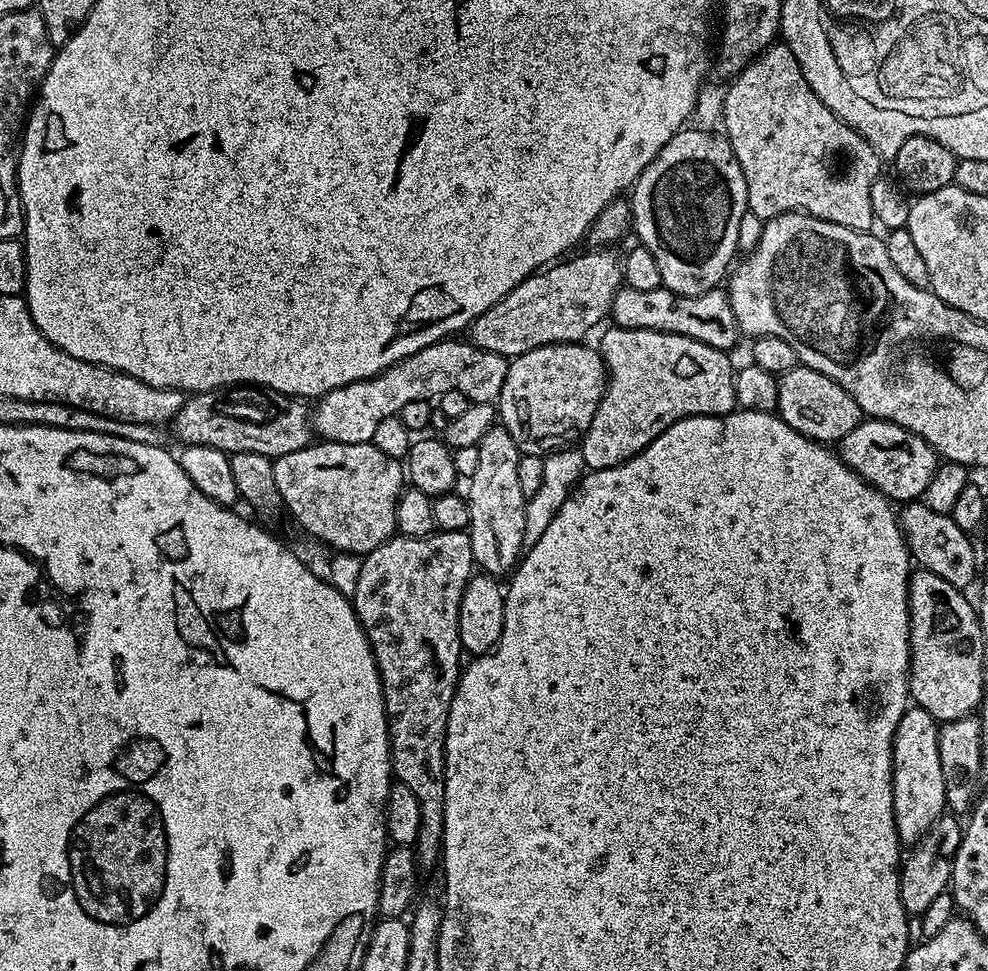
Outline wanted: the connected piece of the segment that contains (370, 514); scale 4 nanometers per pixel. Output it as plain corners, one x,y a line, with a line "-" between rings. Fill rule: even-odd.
313,442
308,447
298,450
294,454
282,454
275,457
272,462
274,470
274,486
278,486
278,494
282,501
283,507
288,507
288,512
313,536
316,540
321,540
324,544
329,544
332,550
336,552
354,552
363,554
382,546
382,542
391,540
397,535
396,526
396,507
400,501
400,494
406,487
406,468
399,459
388,457
369,442
366,444
333,444
331,442

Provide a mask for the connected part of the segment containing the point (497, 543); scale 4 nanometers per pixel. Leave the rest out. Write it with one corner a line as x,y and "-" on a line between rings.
494,426
482,434
478,450
478,470
467,481
467,533
472,540
472,558
485,573
497,578
511,573
522,556
524,543
524,506
526,497
518,482
521,450
503,426

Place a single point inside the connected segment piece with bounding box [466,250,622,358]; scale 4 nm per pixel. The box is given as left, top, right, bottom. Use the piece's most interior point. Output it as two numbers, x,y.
558,305

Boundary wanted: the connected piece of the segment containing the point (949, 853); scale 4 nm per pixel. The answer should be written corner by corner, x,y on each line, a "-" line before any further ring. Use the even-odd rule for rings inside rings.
952,814
939,816
924,837
911,845
909,852
912,853
909,856
907,853
903,857
900,865
898,894
902,898
902,906
908,912
909,917
921,916
926,906
930,906
930,902
938,898
938,894
949,891
952,882
952,863
962,835
961,821
956,820
959,819

